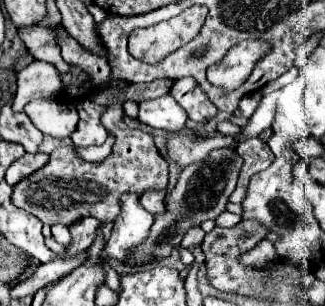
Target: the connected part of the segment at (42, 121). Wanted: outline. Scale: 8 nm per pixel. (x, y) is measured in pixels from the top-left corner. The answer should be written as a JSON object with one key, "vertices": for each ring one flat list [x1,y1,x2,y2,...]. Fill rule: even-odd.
{"vertices":[[31,100,23,112,31,118,31,122,47,136,67,138,77,128,77,110,73,104,65,100]]}

